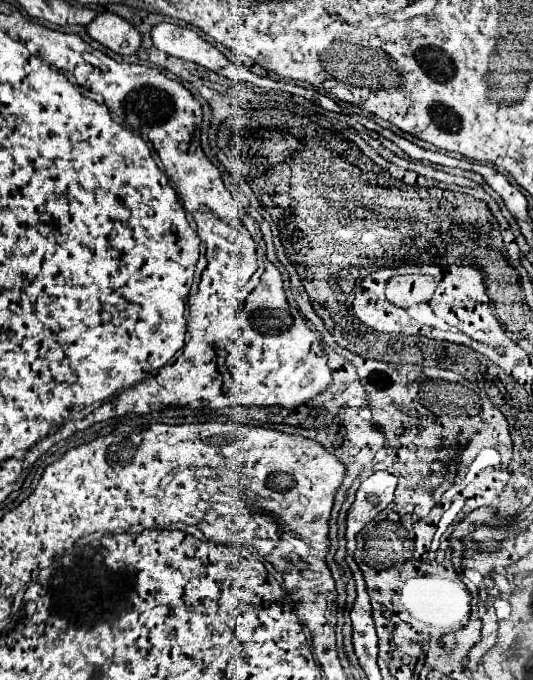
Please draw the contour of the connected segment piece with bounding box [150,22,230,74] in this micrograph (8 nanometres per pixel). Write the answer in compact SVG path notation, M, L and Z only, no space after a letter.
M168 22L156 24L152 28L152 42L158 50L200 64L216 74L226 74L226 66L230 66L230 60L220 54L212 44L208 44L200 34L196 34L192 28L182 28L174 26Z

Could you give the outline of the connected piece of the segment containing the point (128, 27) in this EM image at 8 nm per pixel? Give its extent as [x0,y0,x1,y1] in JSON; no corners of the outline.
[86,12,142,56]

